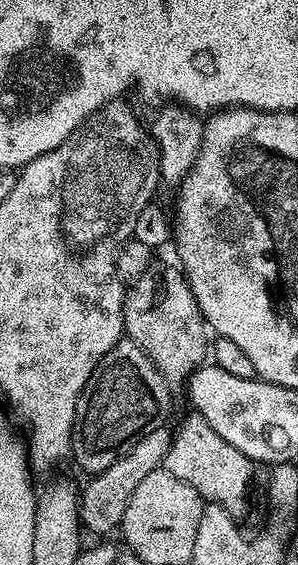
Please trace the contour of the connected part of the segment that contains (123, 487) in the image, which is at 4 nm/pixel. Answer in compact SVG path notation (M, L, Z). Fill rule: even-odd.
M166 425L154 426L149 432L138 440L132 448L121 456L116 463L106 468L104 471L93 474L87 481L88 485L80 495L79 517L81 526L94 535L106 535L121 526L124 511L127 509L127 501L132 492L136 491L136 486L151 473L159 468L164 462L171 446L173 432Z

